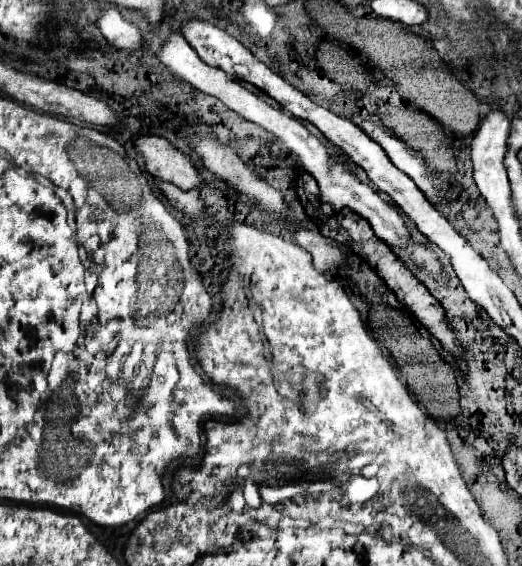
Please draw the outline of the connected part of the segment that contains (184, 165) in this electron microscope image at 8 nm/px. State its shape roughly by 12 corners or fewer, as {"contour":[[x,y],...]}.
{"contour":[[167,140],[135,142],[155,178],[181,190],[201,184],[191,160]]}

